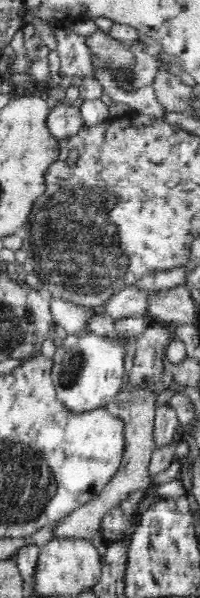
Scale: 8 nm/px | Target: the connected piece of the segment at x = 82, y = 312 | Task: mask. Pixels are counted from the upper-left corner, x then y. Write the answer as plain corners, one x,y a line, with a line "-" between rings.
49,296
49,304
54,323
63,327
67,331
67,335
81,335
89,332
86,323
92,316
92,310
96,310
96,308
81,306
53,296

